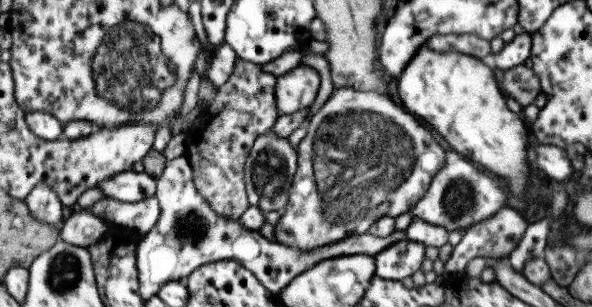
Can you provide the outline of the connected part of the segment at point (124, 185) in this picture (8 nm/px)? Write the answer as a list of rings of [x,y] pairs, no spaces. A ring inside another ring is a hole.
[[[120,172],[112,178],[106,178],[98,184],[106,197],[121,200],[121,202],[138,202],[149,196],[155,196],[157,180],[144,172]]]

